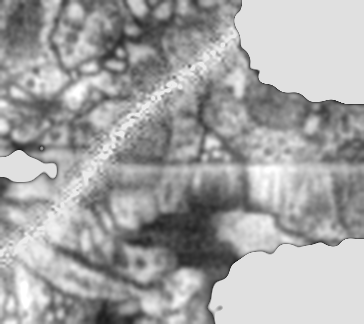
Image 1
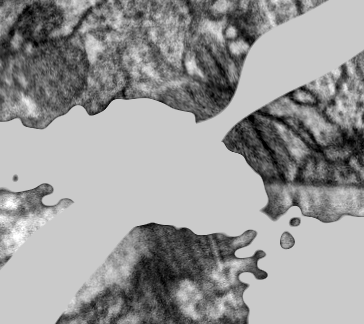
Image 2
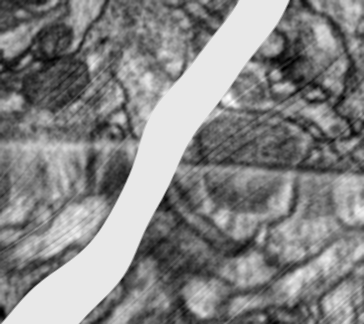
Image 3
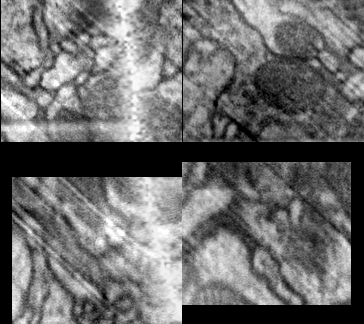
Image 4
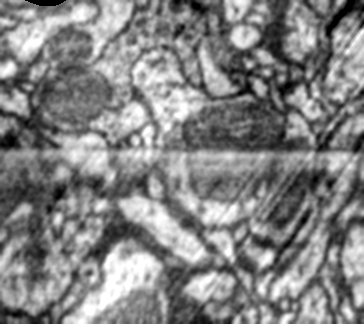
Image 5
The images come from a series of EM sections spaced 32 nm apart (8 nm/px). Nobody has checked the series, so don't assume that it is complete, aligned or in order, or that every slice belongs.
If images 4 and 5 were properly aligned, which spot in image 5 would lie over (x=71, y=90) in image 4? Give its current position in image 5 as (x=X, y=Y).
(x=291, y=120)

